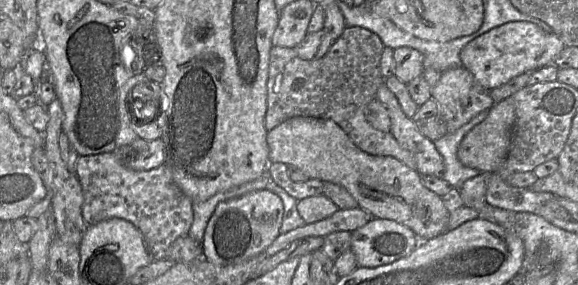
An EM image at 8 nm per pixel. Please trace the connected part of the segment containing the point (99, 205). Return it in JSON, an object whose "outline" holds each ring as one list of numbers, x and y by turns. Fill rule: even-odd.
{"outline":[[114,152,79,156,73,172,78,178,84,194,83,219,93,225,110,218,121,218,133,223,142,233,152,260,167,259,168,249,179,237,187,235,193,222,192,200,175,184,166,164,149,171,133,171,125,168]]}

